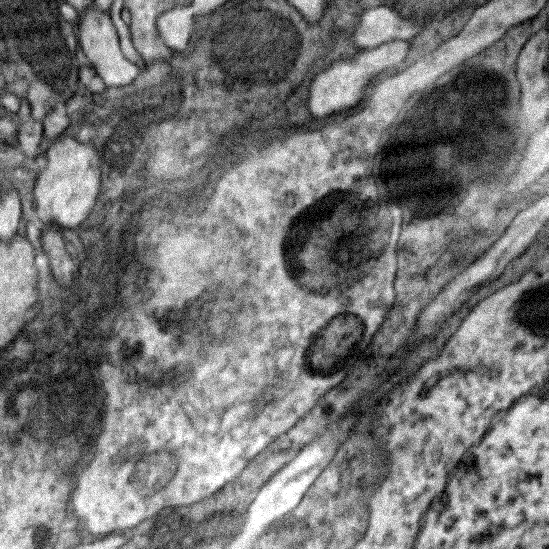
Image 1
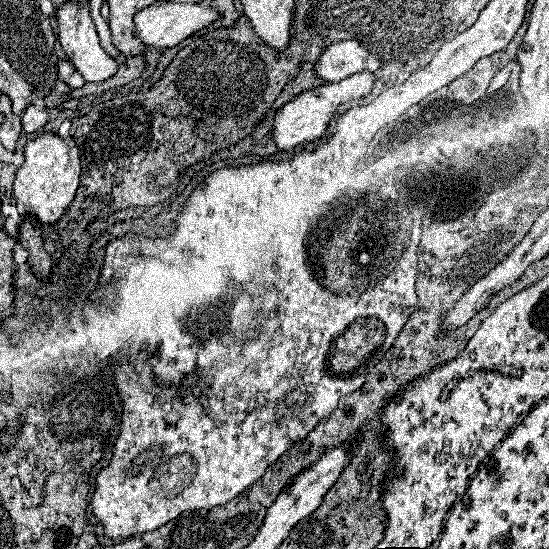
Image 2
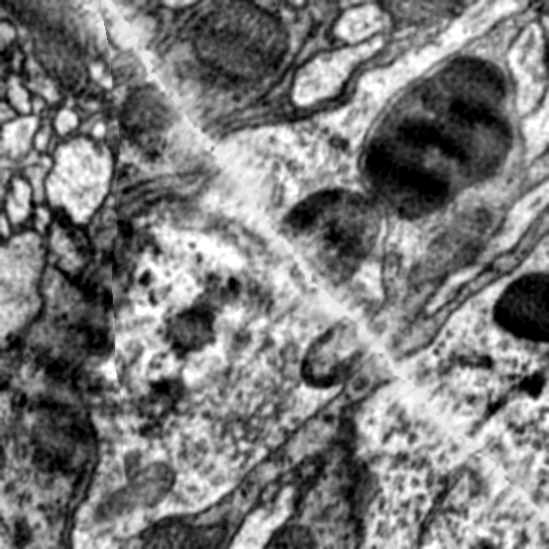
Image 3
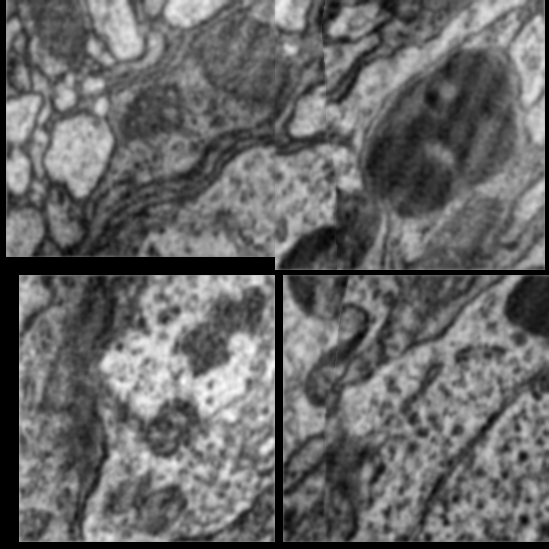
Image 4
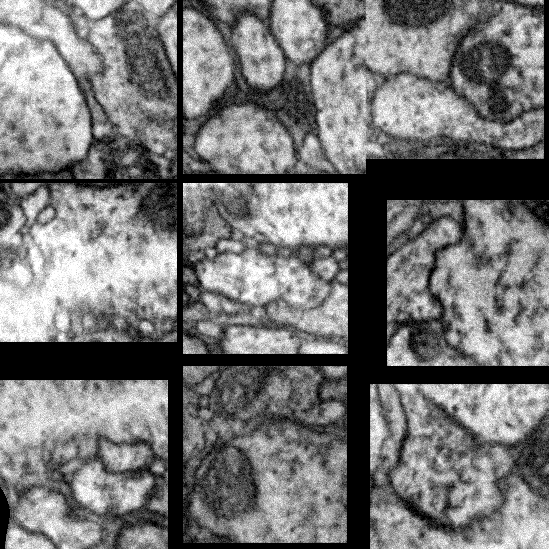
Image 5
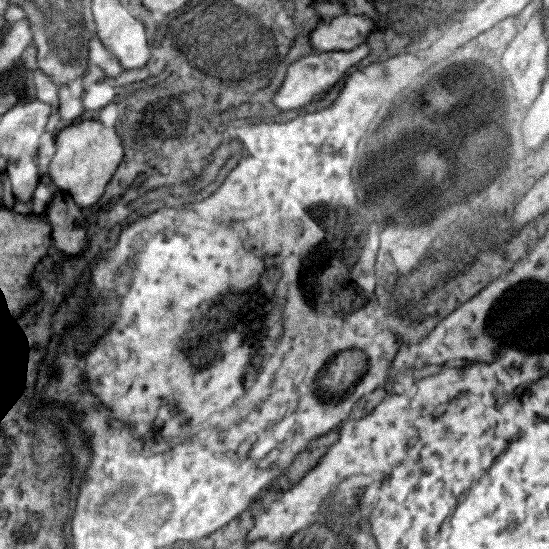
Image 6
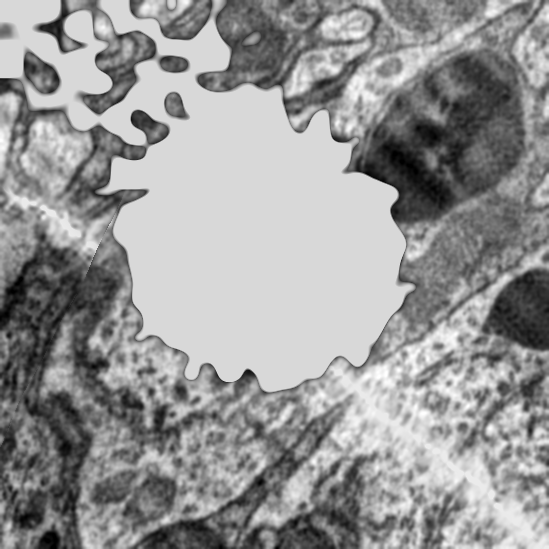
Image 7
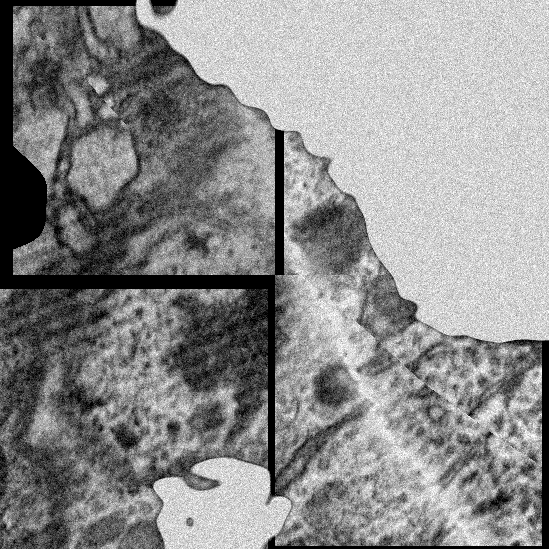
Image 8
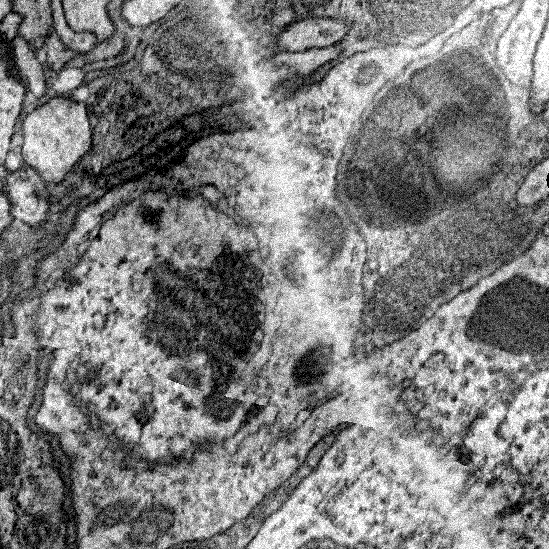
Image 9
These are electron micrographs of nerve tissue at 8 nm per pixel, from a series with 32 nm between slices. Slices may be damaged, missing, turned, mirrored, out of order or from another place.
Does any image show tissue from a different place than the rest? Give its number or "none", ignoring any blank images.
5

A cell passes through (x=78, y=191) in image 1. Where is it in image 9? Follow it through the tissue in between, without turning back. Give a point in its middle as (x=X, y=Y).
(x=58, y=136)

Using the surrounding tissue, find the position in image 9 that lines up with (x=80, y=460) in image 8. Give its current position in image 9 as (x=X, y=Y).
(x=94, y=440)

